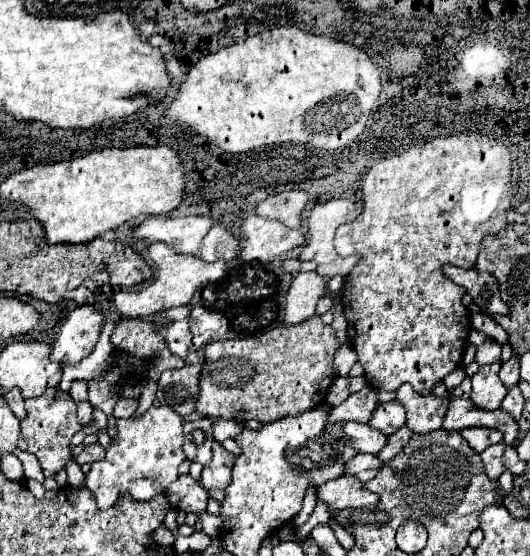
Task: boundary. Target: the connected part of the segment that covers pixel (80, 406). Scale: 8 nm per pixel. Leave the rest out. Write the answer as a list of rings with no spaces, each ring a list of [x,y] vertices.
[[[81,401],[77,403],[77,419],[81,421],[81,425],[87,425],[93,417],[93,407],[89,401]]]

